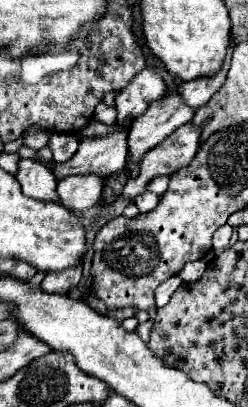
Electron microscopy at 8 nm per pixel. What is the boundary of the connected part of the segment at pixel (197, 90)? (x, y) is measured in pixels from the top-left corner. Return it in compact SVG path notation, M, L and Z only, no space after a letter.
M224 68L224 72L220 72L220 76L212 76L212 80L190 80L188 84L180 82L178 92L180 92L180 98L184 100L184 104L188 104L194 110L204 106L212 98L212 94L224 84L226 70L228 68Z

